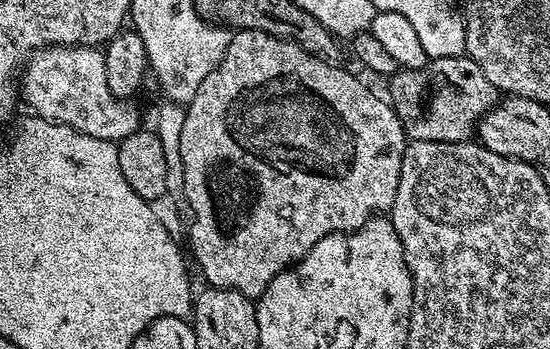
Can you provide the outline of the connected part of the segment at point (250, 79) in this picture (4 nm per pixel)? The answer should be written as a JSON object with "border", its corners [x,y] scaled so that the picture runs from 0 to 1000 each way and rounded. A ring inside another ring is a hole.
{"border":[[[467,83],[429,89],[405,158],[405,175],[387,198],[380,223],[358,246],[345,298],[338,301],[335,358],[329,370],[329,456],[335,464],[335,567],[347,593],[347,722],[369,777],[375,811],[387,825],[422,825],[453,857],[469,854],[511,785],[549,734],[562,728],[584,682],[607,665],[647,665],[684,613],[709,610],[722,567],[729,510],[729,464],[742,418],[740,381],[718,312],[695,272],[680,275],[649,221],[629,206],[615,181],[602,181],[562,155],[529,115],[515,115]]]}

